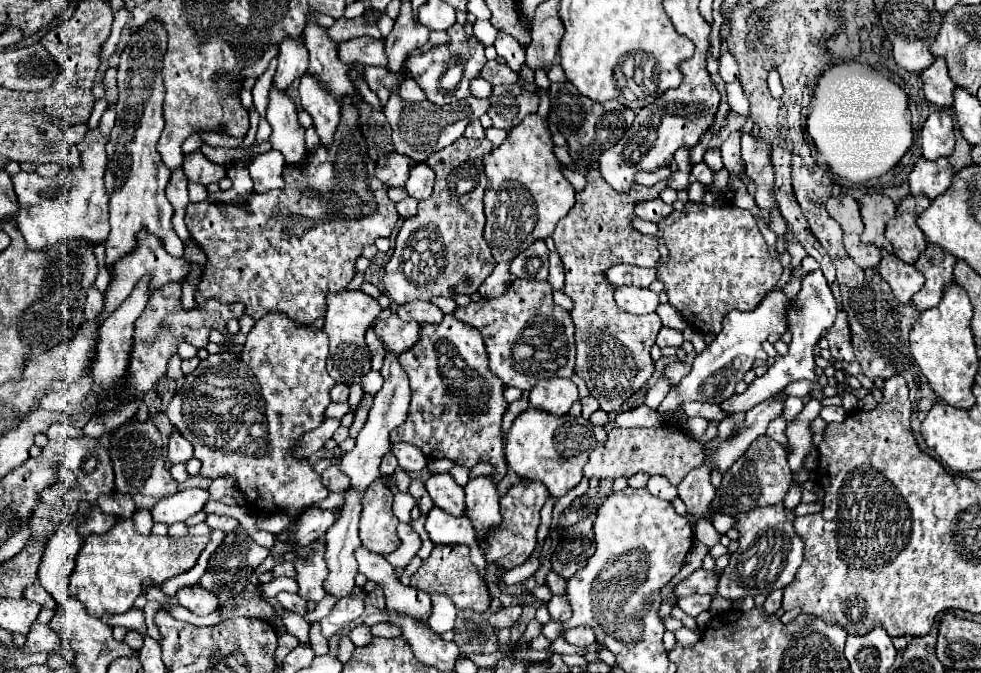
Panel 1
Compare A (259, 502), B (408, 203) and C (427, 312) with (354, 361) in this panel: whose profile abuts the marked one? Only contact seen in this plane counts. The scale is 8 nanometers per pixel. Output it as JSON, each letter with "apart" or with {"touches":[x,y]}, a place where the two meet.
{"A":{"touches":[327,357]},"B":"apart","C":"apart"}

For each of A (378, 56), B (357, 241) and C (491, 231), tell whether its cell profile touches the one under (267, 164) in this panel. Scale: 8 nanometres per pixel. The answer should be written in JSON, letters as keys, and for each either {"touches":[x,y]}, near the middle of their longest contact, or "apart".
{"A":"apart","B":{"touches":[275,188]},"C":"apart"}

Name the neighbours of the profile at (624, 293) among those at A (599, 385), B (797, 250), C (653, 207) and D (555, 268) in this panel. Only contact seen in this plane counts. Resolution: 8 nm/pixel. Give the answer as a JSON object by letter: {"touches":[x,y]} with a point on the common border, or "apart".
{"A":{"touches":[625,310]},"B":"apart","C":"apart","D":"apart"}

